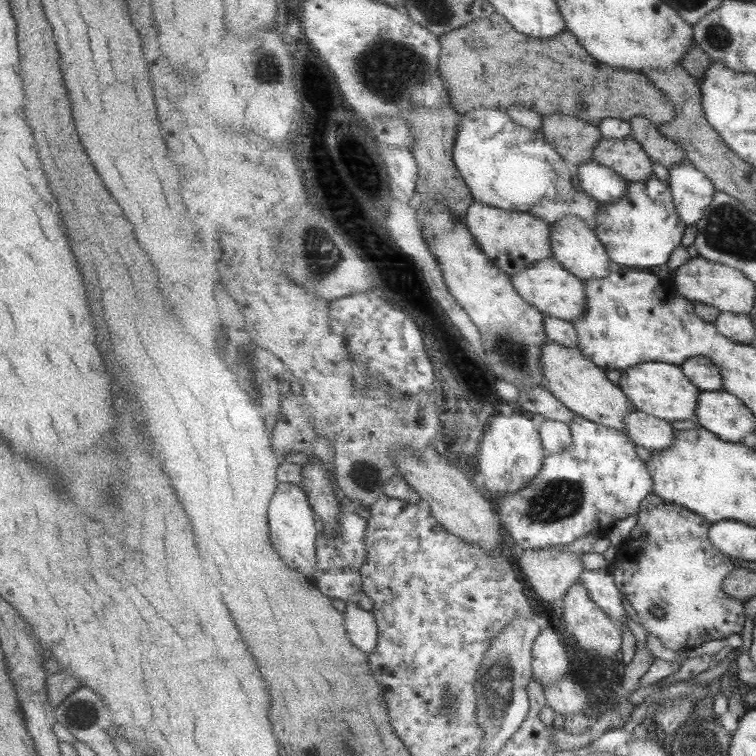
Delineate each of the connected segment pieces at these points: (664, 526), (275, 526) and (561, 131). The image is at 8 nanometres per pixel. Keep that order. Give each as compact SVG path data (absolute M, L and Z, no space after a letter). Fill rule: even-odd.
M654 493L645 498L640 506L639 516L637 526L618 548L608 571L616 578L616 585L636 612L643 629L659 639L663 647L673 652L693 650L711 640L727 640L733 634L740 635L745 622L745 603L724 591L725 577L737 568L737 561L722 553L712 543L709 536L712 522L696 511L667 503L664 498ZM655 604L664 609L662 618L649 612L649 608Z
M281 483L273 497L268 517L272 543L281 558L297 572L309 576L309 579L314 582L314 574L318 567L317 541L323 530L309 496L297 484Z
M565 113L545 115L541 129L546 139L574 169L581 163L595 160L594 150L603 139L599 126Z

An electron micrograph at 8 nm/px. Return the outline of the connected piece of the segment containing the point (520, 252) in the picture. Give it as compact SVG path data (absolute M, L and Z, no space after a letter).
M473 202L465 218L469 230L494 265L509 276L528 269L534 262L554 256L551 241L551 224L529 213L505 210Z

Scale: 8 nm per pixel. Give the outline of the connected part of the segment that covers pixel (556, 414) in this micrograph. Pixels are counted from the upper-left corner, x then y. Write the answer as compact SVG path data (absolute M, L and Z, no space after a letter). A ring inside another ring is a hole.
M531 388L531 390L520 390L517 404L525 411L545 416L546 420L557 420L571 424L577 414L566 408L566 406L548 389Z

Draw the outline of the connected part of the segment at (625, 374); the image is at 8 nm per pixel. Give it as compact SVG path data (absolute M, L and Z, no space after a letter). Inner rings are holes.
M645 362L621 370L618 386L632 399L638 411L655 416L666 422L689 420L697 416L701 390L693 384L681 366L665 362Z

